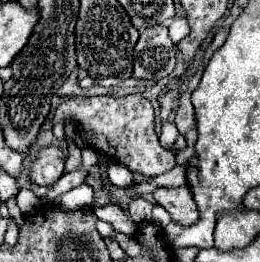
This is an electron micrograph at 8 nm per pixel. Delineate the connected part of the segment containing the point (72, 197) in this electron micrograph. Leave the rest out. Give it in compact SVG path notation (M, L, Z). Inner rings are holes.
M83 182L81 186L77 186L77 188L65 192L63 196L59 196L55 200L55 204L61 206L63 210L73 210L73 208L87 208L87 206L93 204L93 200L95 200L93 188Z

